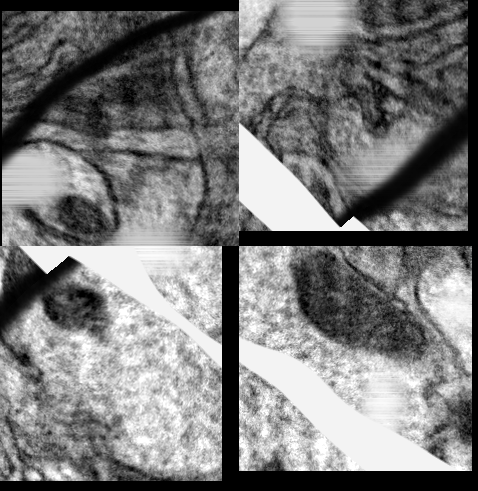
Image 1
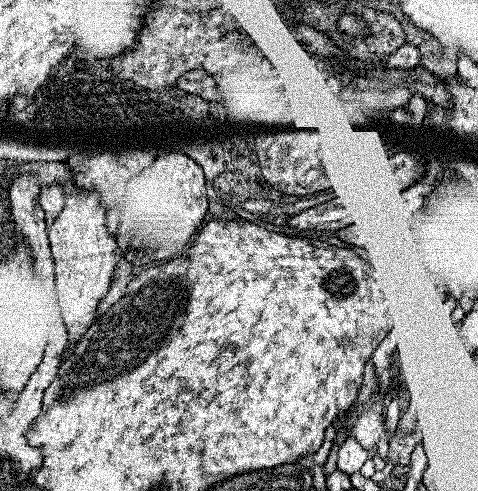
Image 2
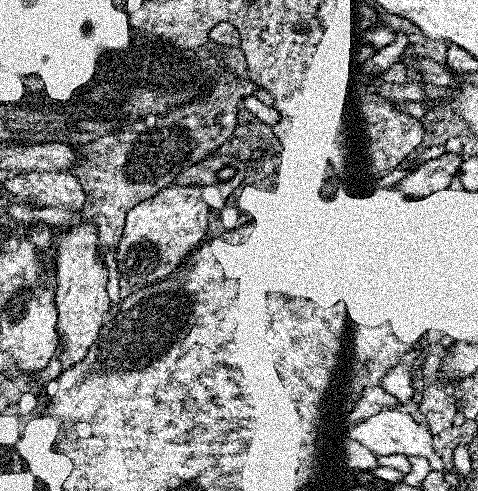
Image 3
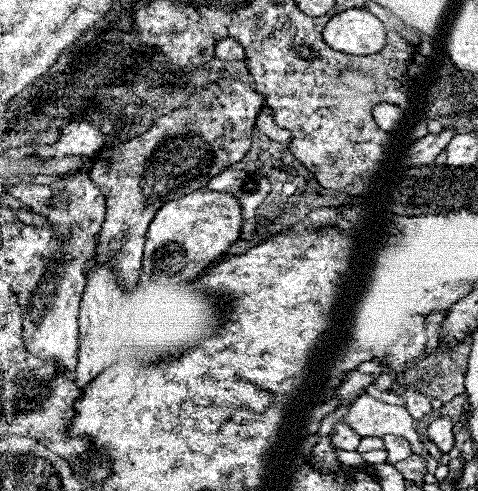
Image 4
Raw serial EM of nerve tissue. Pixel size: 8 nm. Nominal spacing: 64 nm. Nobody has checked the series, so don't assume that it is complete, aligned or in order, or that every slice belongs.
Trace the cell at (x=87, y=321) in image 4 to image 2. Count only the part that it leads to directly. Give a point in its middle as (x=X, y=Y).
(x=84, y=264)

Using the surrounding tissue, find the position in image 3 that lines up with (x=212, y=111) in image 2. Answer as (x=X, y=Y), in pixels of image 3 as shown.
(x=239, y=61)

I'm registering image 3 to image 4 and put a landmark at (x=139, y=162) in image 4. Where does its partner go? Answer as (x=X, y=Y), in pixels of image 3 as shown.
(x=119, y=155)

